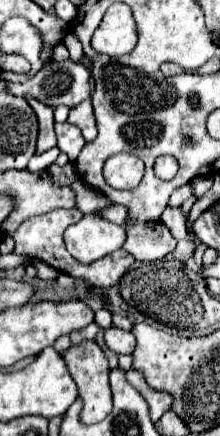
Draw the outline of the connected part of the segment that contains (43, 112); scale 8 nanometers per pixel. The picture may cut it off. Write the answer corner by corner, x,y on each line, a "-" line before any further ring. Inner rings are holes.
25,97
29,101
29,105
37,119
39,119
39,139
37,139
37,153
43,153
45,149
55,147
55,131
54,131
54,114
51,107
33,99
33,97

